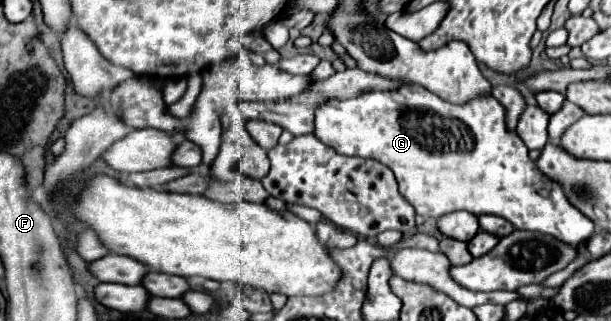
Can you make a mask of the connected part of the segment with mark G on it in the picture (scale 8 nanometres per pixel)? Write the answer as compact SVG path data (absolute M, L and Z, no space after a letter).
M412 84L410 88L400 86L398 90L364 92L354 100L330 100L316 112L314 134L324 144L330 144L338 154L372 158L386 164L398 180L400 194L420 216L440 218L456 210L466 210L476 216L494 214L506 218L516 230L552 234L566 244L586 242L594 234L594 222L568 202L562 184L550 180L538 170L520 136L514 130L508 130L504 116L506 108L494 96L480 96L456 106L434 96L430 90Z

